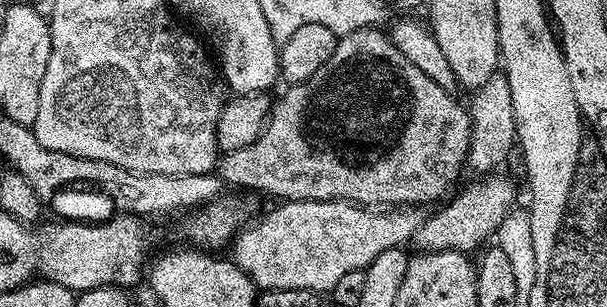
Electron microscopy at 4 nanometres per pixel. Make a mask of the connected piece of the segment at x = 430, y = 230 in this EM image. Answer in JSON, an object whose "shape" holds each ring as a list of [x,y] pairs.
{"shape":[[[487,173],[478,179],[481,180],[471,184],[467,191],[457,196],[455,200],[452,198],[446,204],[448,207],[444,211],[439,211],[433,216],[429,215],[424,220],[413,238],[416,252],[462,251],[472,253],[471,251],[475,250],[478,252],[488,242],[486,239],[490,235],[492,238],[498,232],[499,226],[505,221],[507,214],[516,206],[516,180],[507,173]]]}

